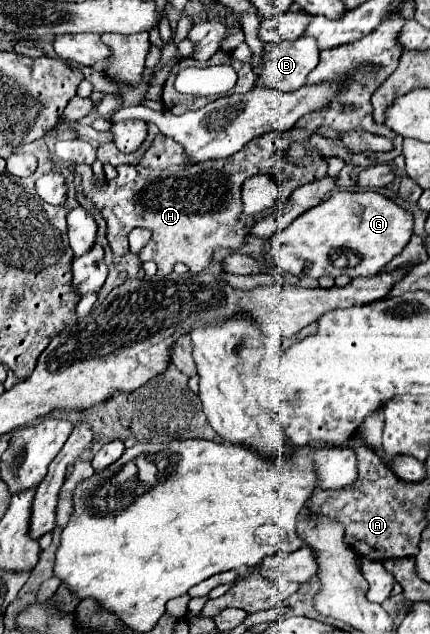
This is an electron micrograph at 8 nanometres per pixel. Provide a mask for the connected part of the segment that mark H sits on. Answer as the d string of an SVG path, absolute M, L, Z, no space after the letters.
M305 130L269 132L245 144L245 150L239 150L233 158L189 166L189 160L185 158L181 146L159 134L137 166L120 165L117 168L117 178L105 182L99 188L91 166L79 164L75 172L83 178L85 196L91 198L95 208L107 220L107 240L115 254L127 254L127 234L133 228L149 228L152 232L151 239L139 253L143 262L155 260L159 266L159 276L169 276L177 262L183 262L193 274L197 274L205 268L209 252L217 248L239 248L245 242L253 220L265 216L265 212L261 216L243 214L241 188L247 178L255 174L271 174L281 186L283 200L297 186L327 176L327 164L317 156L313 156L313 166L307 168L297 168L289 162L281 162L277 152L287 150L293 140L305 142Z

